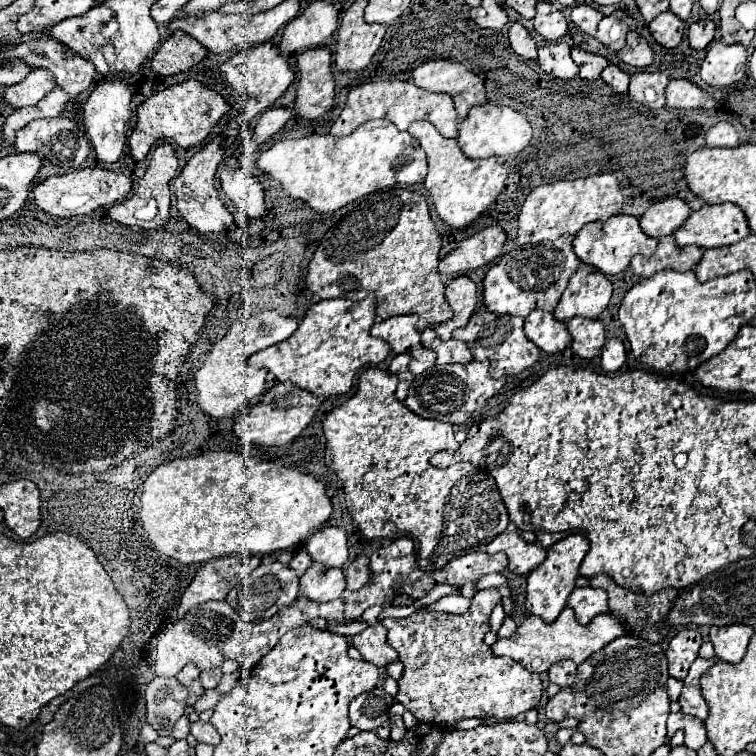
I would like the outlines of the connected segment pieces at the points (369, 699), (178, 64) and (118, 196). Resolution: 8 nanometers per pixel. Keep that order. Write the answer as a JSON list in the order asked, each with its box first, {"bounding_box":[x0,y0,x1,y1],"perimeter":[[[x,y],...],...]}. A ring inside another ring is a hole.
[{"bounding_box":[350,687,392,731],"perimeter":[[[382,687],[362,693],[350,703],[350,725],[358,731],[376,731],[390,717],[390,705],[392,699]]]},{"bounding_box":[150,31,208,75],"perimeter":[[[174,31],[162,47],[156,51],[154,59],[150,61],[150,69],[156,75],[176,75],[182,71],[188,71],[192,65],[200,63],[204,55],[208,53],[206,47],[202,47],[196,39],[192,39],[188,33]]]},{"bounding_box":[34,167,132,217],"perimeter":[[[86,167],[86,169],[78,169],[60,177],[48,177],[46,181],[42,181],[40,185],[34,187],[34,203],[50,213],[56,215],[56,211],[64,207],[64,217],[76,217],[76,215],[86,215],[98,207],[106,207],[110,203],[122,201],[132,189],[132,179],[126,177],[124,173],[114,173],[114,171],[106,171],[106,169],[96,169],[96,167]]]}]

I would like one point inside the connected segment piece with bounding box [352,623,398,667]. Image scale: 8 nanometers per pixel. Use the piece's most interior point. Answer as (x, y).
(372, 643)

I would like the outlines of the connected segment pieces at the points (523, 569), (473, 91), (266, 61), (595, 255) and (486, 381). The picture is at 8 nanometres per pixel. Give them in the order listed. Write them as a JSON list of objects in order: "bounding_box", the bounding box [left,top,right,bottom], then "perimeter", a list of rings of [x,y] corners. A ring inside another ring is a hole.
[{"bounding_box":[486,531,546,575],"perimeter":[[[504,531],[500,533],[486,549],[490,555],[504,551],[510,559],[508,569],[518,573],[518,575],[526,575],[532,569],[536,569],[544,559],[546,559],[546,549],[538,543],[526,543],[518,531]]]},{"bounding_box":[412,59,486,119],"perimeter":[[[444,59],[426,61],[412,71],[412,79],[422,89],[452,95],[460,119],[468,115],[470,107],[486,103],[486,89],[482,79],[462,63]]]},{"bounding_box":[220,43,294,109],"perimeter":[[[262,43],[258,47],[252,47],[248,51],[240,51],[234,57],[230,57],[220,71],[224,73],[226,81],[248,99],[254,99],[260,103],[262,109],[268,109],[274,105],[274,101],[288,89],[288,85],[294,81],[294,71],[286,63],[286,59],[280,55],[280,51],[274,47],[274,43]]]},{"bounding_box":[574,215,658,275],"perimeter":[[[612,215],[608,221],[586,223],[574,237],[574,253],[582,263],[594,265],[606,275],[616,275],[630,265],[634,255],[652,255],[658,247],[658,239],[648,237],[638,223],[638,217],[632,215]]]},{"bounding_box":[404,361,506,425],"perimeter":[[[470,361],[466,365],[462,363],[434,365],[414,377],[404,403],[410,411],[414,411],[424,419],[438,419],[438,421],[448,421],[452,425],[462,425],[470,419],[470,415],[476,409],[480,409],[494,393],[498,393],[504,383],[506,383],[504,377],[494,379],[490,375],[488,361],[482,361],[482,363]]]}]

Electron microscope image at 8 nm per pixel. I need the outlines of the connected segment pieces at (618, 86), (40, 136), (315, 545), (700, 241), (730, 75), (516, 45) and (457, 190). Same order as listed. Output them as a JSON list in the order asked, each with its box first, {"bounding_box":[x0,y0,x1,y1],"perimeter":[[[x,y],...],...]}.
[{"bounding_box":[600,65,630,93],"perimeter":[[[608,65],[602,75],[600,75],[616,93],[626,93],[628,91],[628,83],[630,83],[630,75],[624,73],[618,65]]]},{"bounding_box":[14,117,90,171],"perimeter":[[[66,117],[30,121],[26,127],[16,131],[16,143],[14,145],[16,145],[16,151],[38,153],[42,157],[48,157],[48,161],[52,165],[64,167],[68,171],[78,169],[90,153],[90,143],[86,141],[86,133],[82,133],[82,127],[78,123],[74,123],[72,119],[66,119]]]},{"bounding_box":[306,527,348,567],"perimeter":[[[324,527],[310,535],[306,541],[306,551],[316,563],[326,567],[342,567],[348,561],[346,533],[338,527]]]},{"bounding_box":[674,205,750,249],"perimeter":[[[704,205],[692,211],[688,221],[674,233],[676,245],[698,245],[704,249],[738,243],[750,235],[748,219],[736,205]]]},{"bounding_box":[700,39,748,87],"perimeter":[[[714,39],[702,61],[700,75],[704,83],[712,87],[728,87],[744,77],[746,63],[748,53],[742,43],[728,45],[720,39]]]},{"bounding_box":[508,23,536,59],"perimeter":[[[512,23],[510,31],[508,31],[508,37],[510,37],[510,45],[512,49],[522,55],[524,59],[536,59],[536,41],[532,39],[532,35],[528,33],[528,29],[522,25],[522,23]]]},{"bounding_box":[408,121,508,227],"perimeter":[[[414,121],[408,127],[408,133],[418,139],[420,147],[428,155],[428,175],[424,187],[430,191],[436,213],[444,223],[452,227],[464,227],[472,223],[484,209],[488,209],[490,203],[494,203],[494,199],[504,189],[508,171],[496,157],[468,159],[462,153],[458,141],[442,137],[430,121]]]}]

